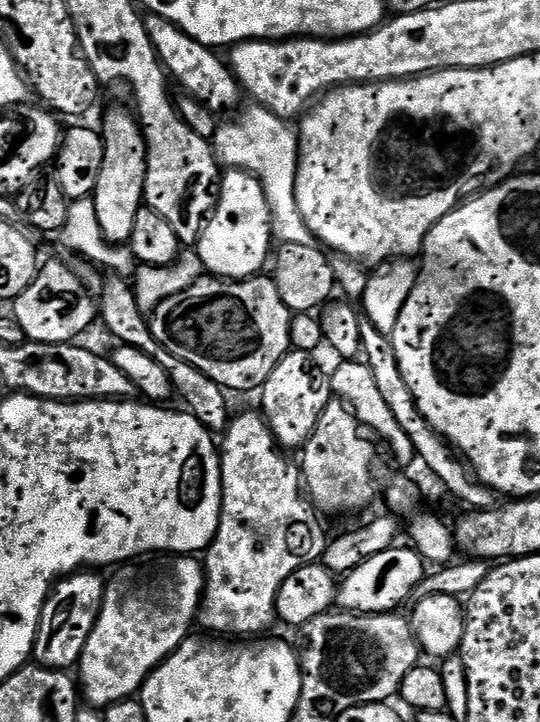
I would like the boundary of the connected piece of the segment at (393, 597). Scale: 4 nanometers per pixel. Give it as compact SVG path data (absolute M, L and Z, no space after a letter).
M393 546L382 550L382 554L374 554L374 558L366 558L362 566L347 573L339 581L335 603L346 612L396 612L399 604L408 602L418 582L424 580L426 561L415 547L400 547Z

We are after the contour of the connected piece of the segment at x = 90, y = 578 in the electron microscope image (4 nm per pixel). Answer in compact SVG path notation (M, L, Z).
M81 570L56 581L48 593L32 647L31 659L37 665L59 670L72 670L79 665L86 638L90 638L90 630L94 630L94 622L98 622L98 614L104 605L106 580L100 576L103 575L92 570Z

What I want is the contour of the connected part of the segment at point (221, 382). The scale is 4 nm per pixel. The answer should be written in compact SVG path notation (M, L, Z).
M204 274L191 281L188 287L161 300L150 313L150 327L153 338L170 354L196 367L218 387L229 393L255 393L263 388L266 378L274 374L274 366L278 366L280 359L292 348L290 326L293 315L286 302L282 302L278 286L267 275L257 274L251 279L231 280Z

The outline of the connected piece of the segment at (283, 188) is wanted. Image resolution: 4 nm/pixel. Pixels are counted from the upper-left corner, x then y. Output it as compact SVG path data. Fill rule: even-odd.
M251 106L233 124L221 123L214 137L216 159L225 169L240 169L256 176L265 191L272 215L272 234L280 244L308 246L316 239L306 226L296 201L296 175L300 161L300 145L287 123L270 110Z

